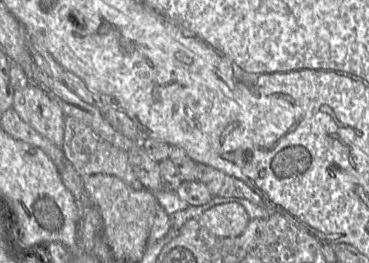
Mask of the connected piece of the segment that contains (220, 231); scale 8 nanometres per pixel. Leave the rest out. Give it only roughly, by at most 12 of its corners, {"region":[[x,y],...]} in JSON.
{"region":[[238,203],[213,206],[198,218],[217,237],[237,237],[250,218]]}

